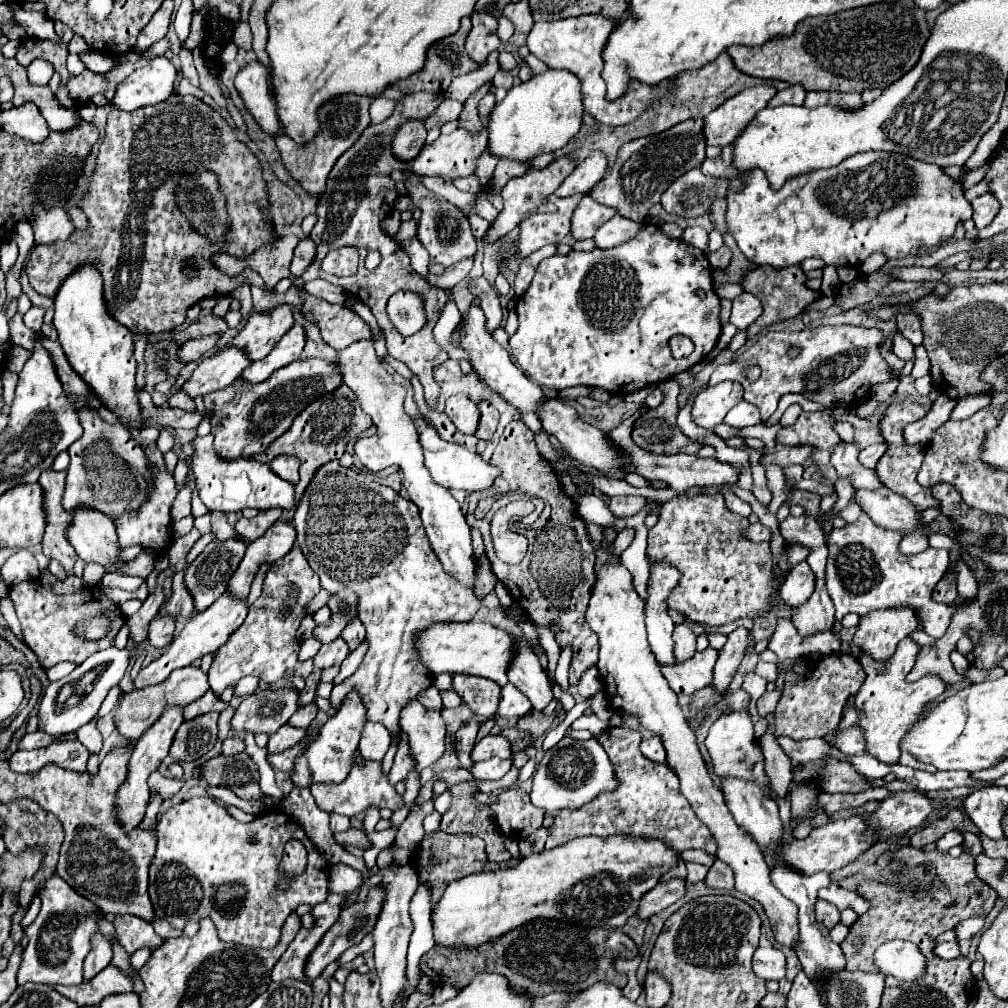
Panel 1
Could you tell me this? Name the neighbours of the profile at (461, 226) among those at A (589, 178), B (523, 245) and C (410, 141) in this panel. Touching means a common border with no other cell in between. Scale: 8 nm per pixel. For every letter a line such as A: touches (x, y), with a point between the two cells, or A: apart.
A: apart
B: apart
C: apart

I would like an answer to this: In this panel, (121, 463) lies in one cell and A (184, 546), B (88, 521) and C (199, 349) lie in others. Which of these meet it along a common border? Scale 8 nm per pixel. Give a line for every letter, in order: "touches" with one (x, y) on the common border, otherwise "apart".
A: apart
B: touches (93, 508)
C: apart

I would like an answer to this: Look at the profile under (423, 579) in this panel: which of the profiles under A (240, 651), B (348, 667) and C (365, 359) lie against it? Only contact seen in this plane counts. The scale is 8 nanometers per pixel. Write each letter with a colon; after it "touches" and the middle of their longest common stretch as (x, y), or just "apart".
A: touches (309, 565)
B: touches (359, 663)
C: touches (434, 550)

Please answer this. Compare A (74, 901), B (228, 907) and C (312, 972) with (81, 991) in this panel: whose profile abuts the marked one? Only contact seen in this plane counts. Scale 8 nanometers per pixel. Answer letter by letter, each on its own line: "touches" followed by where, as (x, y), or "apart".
A: touches (68, 985)
B: apart
C: apart

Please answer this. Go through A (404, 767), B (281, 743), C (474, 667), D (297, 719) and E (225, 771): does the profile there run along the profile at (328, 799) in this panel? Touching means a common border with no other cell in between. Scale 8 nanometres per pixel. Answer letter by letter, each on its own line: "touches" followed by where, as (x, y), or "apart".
A: touches (389, 781)
B: apart
C: apart
D: apart
E: apart

